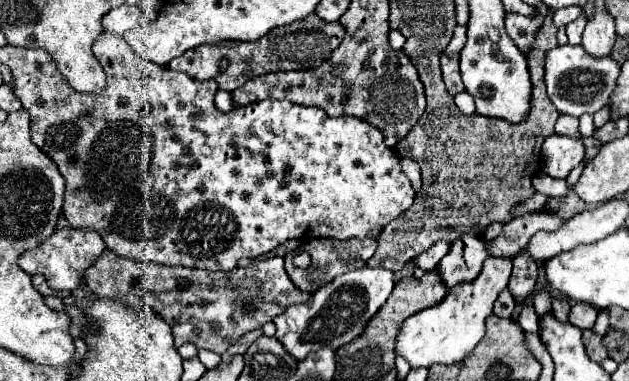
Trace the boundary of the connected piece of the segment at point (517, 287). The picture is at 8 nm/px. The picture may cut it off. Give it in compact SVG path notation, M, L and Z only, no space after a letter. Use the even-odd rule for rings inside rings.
M521 249L513 257L513 273L509 279L509 289L519 303L525 303L525 299L533 295L537 273L539 273L539 265L535 263L535 259L527 255L527 249Z

